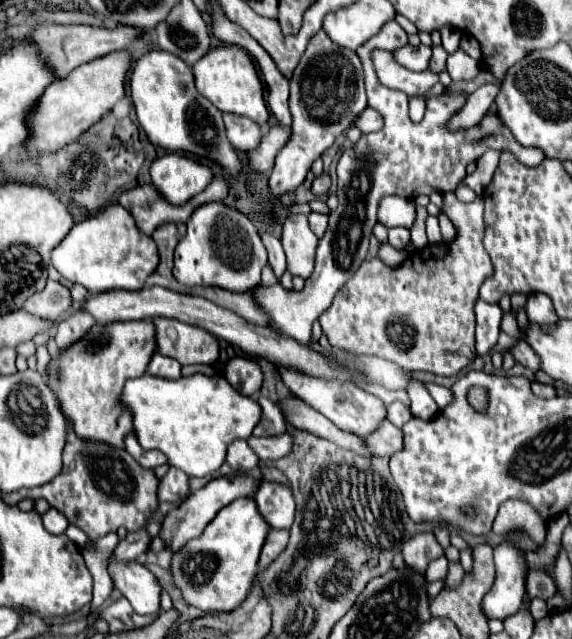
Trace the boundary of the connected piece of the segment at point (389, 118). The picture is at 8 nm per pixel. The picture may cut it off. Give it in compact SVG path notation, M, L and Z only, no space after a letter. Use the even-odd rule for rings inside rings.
M393 20L385 24L385 30L381 30L381 34L373 36L369 42L357 48L357 54L365 70L365 88L367 88L367 100L369 100L367 104L369 108L377 110L383 116L385 124L377 132L363 134L359 142L343 150L339 158L339 164L337 164L339 206L335 212L329 214L329 228L319 240L315 270L311 278L305 280L305 288L301 292L285 292L281 284L275 284L275 286L257 286L253 290L257 302L267 312L267 316L273 318L273 326L279 332L295 338L297 342L305 346L311 346L321 356L331 360L335 356L323 350L317 340L311 340L311 326L331 306L337 290L357 272L357 268L365 260L371 230L377 222L377 206L383 196L395 194L395 196L411 200L411 198L417 198L419 194L429 196L433 192L441 192L441 194L455 192L455 186L465 176L467 164L479 160L487 148L509 150L525 166L537 166L545 158L541 148L521 146L495 112L487 112L481 118L481 122L471 128L449 130L447 124L451 116L463 108L469 96L467 92L461 92L461 90L445 90L441 96L429 98L425 118L419 124L411 122L407 114L405 94L383 86L377 80L373 60L371 60L373 50L397 50L401 46L407 46L407 34ZM355 220L357 220L357 230L355 230Z

